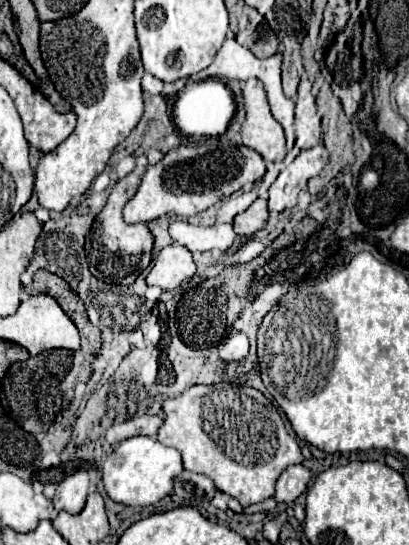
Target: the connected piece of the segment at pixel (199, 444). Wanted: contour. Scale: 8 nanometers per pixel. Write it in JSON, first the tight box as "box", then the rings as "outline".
{"box":[158,382,304,506],"outline":[[[220,382],[214,386],[196,384],[190,386],[184,394],[164,400],[164,414],[166,420],[158,432],[158,440],[164,446],[176,448],[182,454],[186,470],[206,474],[208,478],[212,478],[212,482],[220,492],[234,496],[242,506],[258,504],[274,496],[274,484],[278,476],[286,470],[286,466],[302,464],[304,460],[296,438],[288,434],[282,416],[276,414],[276,406],[262,392],[250,386],[236,388],[228,382]]]}

